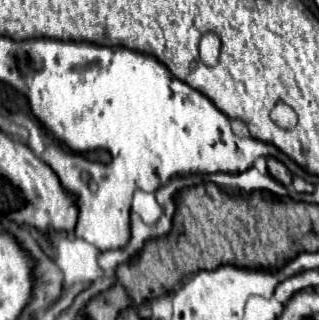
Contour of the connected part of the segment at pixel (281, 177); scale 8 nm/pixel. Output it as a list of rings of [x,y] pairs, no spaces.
[[[267,158],[267,168],[269,168],[271,176],[275,176],[275,180],[279,180],[279,184],[291,186],[293,176],[291,176],[291,172],[289,172],[281,162],[277,162],[275,158]]]

